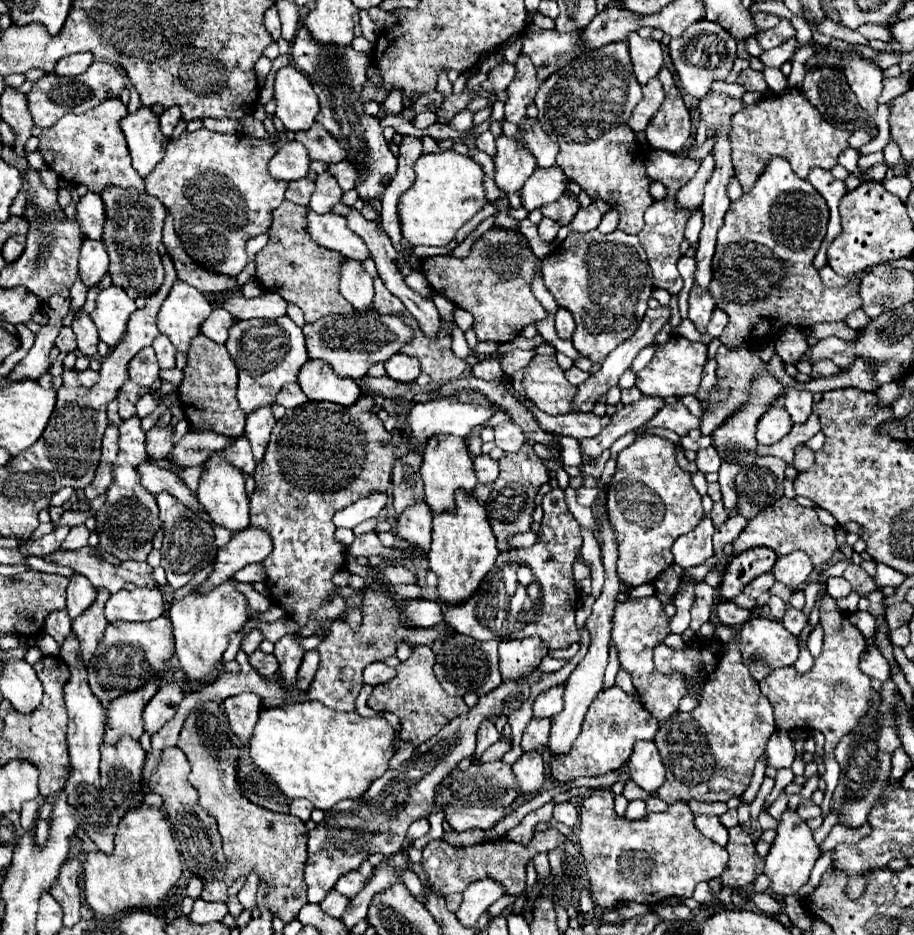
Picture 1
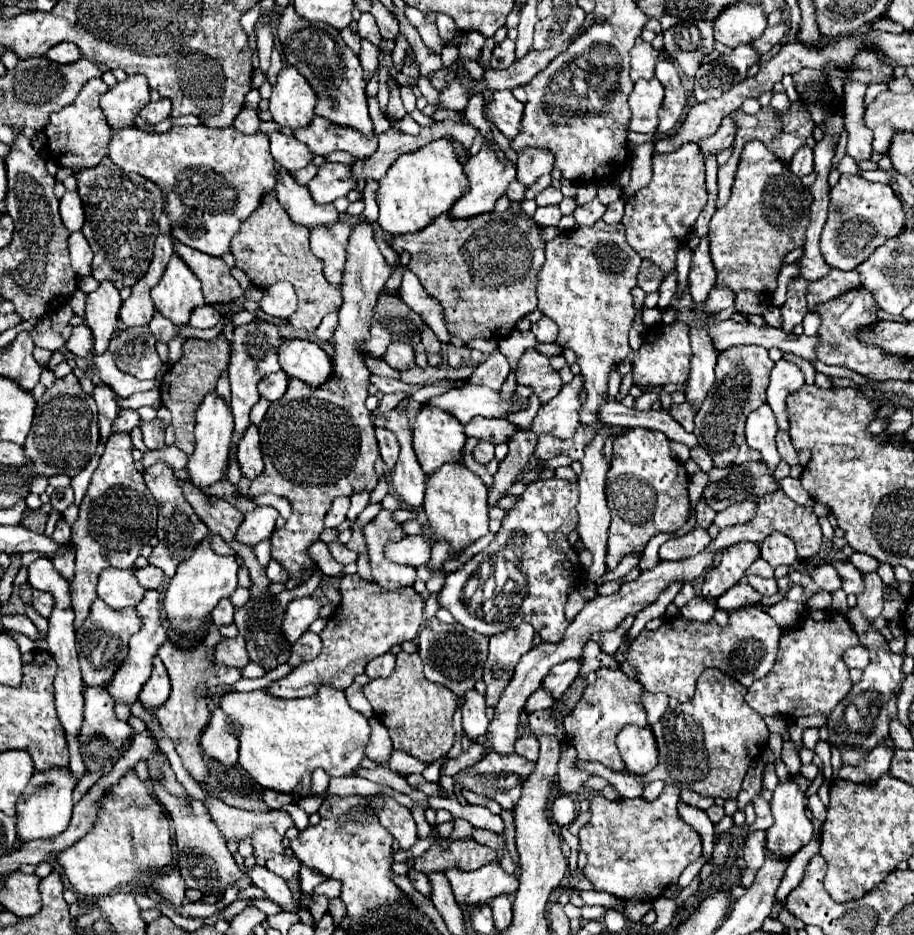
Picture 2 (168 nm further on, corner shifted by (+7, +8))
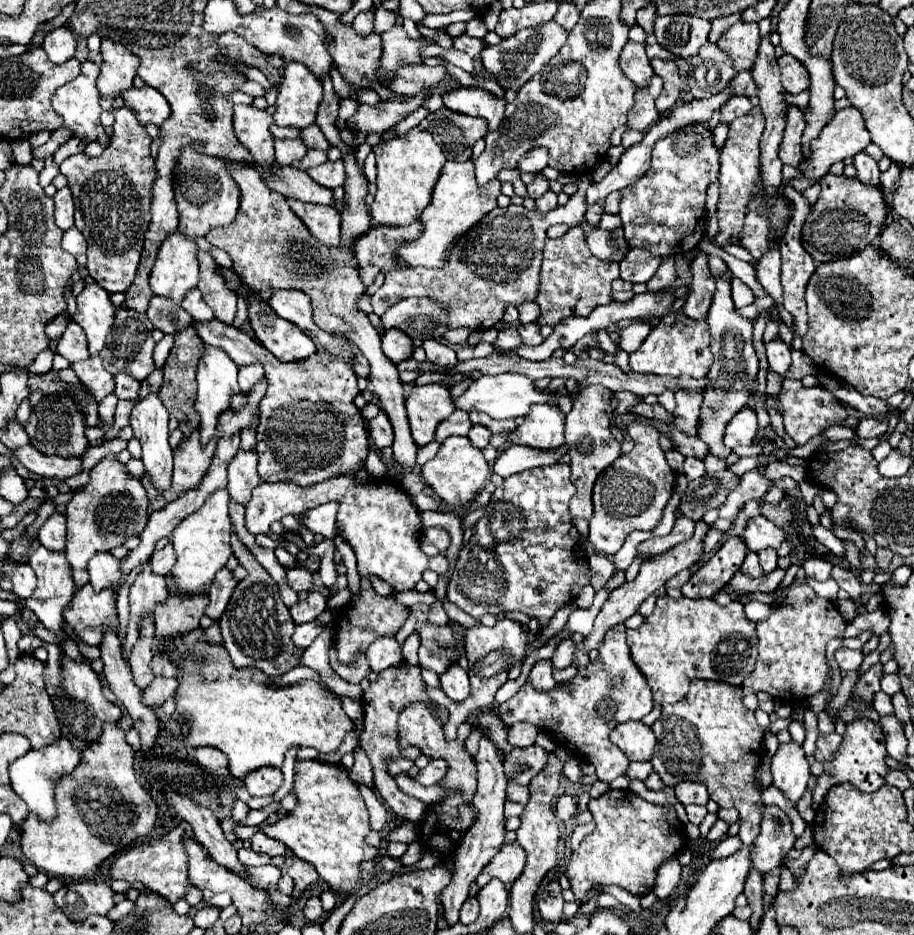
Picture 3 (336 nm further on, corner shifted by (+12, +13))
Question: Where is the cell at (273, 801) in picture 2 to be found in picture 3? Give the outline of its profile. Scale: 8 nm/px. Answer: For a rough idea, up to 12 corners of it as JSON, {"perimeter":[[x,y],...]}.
{"perimeter":[[278,767],[250,771],[242,783],[252,797],[276,793],[282,783]]}

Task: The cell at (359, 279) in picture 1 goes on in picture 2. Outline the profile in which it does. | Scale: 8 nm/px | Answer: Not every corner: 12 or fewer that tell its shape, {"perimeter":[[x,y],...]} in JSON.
{"perimeter":[[351,226],[311,230],[311,252],[341,288]]}

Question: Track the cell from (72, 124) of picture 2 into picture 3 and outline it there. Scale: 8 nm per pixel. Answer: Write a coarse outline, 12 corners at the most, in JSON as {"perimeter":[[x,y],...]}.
{"perimeter":[[98,65],[56,91],[52,107],[84,143],[108,145],[100,125]]}

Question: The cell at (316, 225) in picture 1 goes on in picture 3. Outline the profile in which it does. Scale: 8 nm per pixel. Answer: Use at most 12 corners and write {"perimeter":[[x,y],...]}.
{"perimeter":[[234,107],[234,131],[258,165],[274,161],[272,115]]}

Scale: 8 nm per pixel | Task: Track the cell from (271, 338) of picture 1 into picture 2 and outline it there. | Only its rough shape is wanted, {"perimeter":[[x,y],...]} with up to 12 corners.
{"perimeter":[[271,322],[233,328],[233,444],[261,398],[257,380],[279,372],[285,338]]}

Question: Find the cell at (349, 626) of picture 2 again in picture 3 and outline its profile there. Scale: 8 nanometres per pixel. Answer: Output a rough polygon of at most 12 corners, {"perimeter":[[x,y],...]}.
{"perimeter":[[362,577],[360,595],[336,623],[348,665],[378,637],[394,637],[410,609],[380,597]]}

